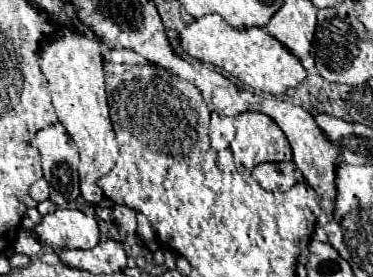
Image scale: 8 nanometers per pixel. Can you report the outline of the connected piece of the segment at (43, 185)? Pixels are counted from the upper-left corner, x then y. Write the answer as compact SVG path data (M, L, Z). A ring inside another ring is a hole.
M44 178L36 180L32 186L30 186L30 196L36 200L36 202L42 202L50 196L50 188L48 188L48 182Z

